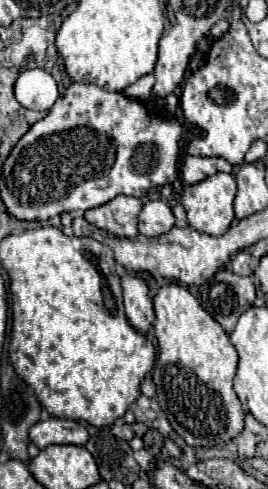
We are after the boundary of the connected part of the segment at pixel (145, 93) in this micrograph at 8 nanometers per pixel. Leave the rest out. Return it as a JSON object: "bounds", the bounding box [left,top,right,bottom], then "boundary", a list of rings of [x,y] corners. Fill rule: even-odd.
{"bounds":[125,73,155,101],"boundary":[[[149,73],[149,75],[141,77],[135,85],[129,85],[129,87],[125,89],[125,95],[127,95],[127,97],[135,97],[135,99],[139,99],[139,101],[149,101],[149,99],[151,99],[151,89],[153,89],[153,85],[155,85],[155,75]]]}

